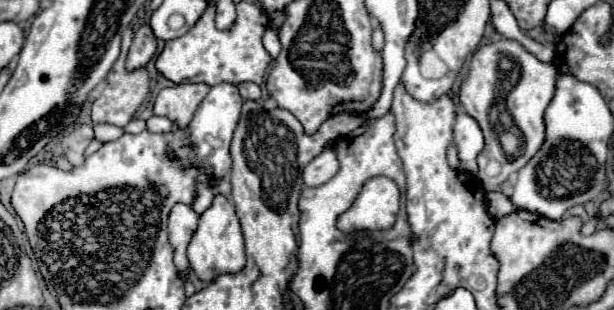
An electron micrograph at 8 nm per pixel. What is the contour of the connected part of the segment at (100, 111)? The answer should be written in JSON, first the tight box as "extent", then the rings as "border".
{"extent":[91,27,149,125],"border":[[[127,27],[123,31],[123,47],[121,47],[121,55],[119,59],[115,61],[115,65],[111,67],[107,79],[105,79],[105,85],[101,89],[101,95],[93,101],[91,105],[91,119],[93,123],[113,123],[113,125],[127,125],[135,111],[141,107],[141,103],[145,101],[147,93],[149,93],[149,75],[147,75],[147,69],[137,69],[133,73],[127,73],[125,69],[125,57],[127,57],[127,51],[129,51],[129,45],[131,45],[131,39],[133,39],[133,29]]]}

